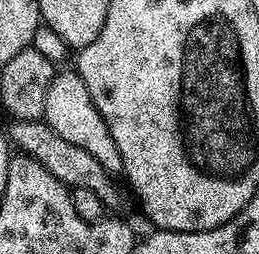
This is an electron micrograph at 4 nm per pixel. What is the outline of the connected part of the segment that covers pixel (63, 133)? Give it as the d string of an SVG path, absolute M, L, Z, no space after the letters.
M75 70L58 71L47 90L47 106L44 123L48 124L59 138L79 146L79 150L87 150L95 162L99 162L111 174L122 171L119 158L119 146L115 146L115 138L111 138L111 130L107 130L107 122L99 114L95 102L91 102L91 94L87 94L87 86L83 86L83 78Z

